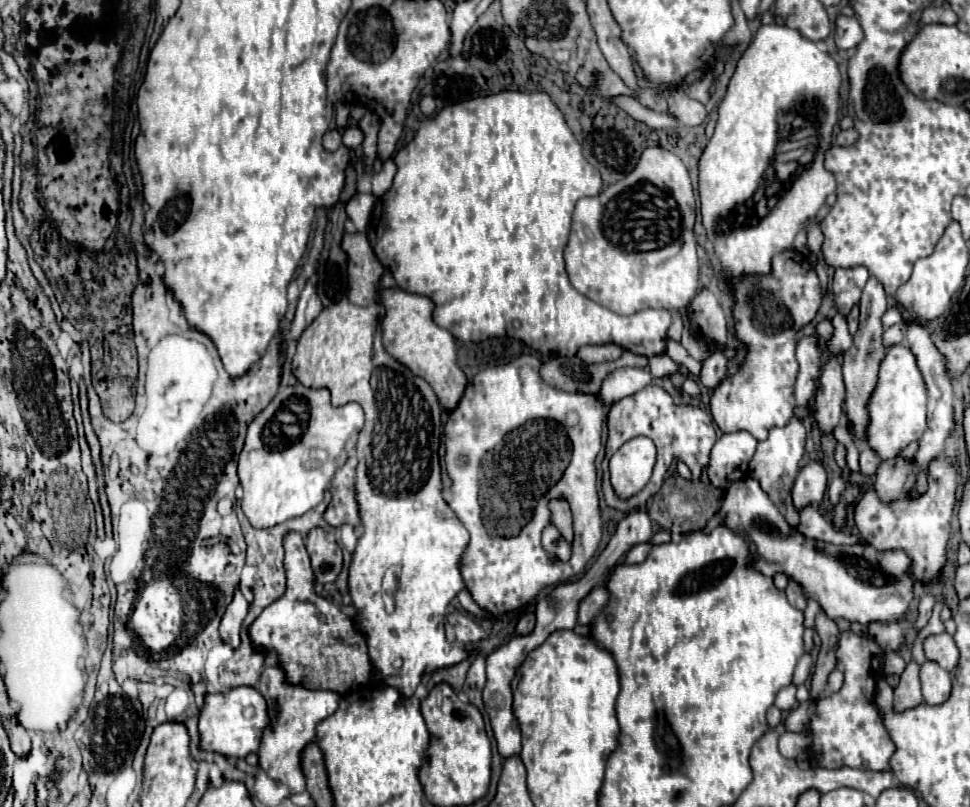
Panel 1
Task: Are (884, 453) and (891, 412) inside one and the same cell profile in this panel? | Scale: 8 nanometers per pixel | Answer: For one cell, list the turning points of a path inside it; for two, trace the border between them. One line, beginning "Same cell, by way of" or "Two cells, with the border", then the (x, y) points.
Same cell, by way of (883, 423)

